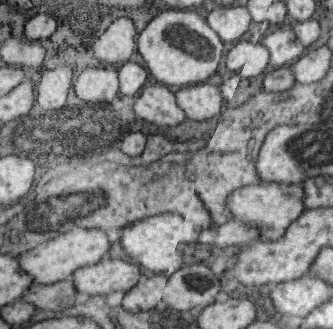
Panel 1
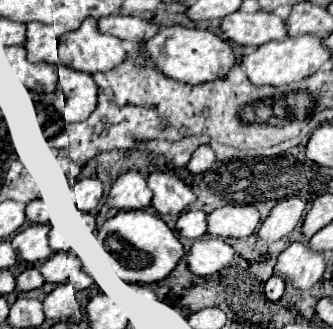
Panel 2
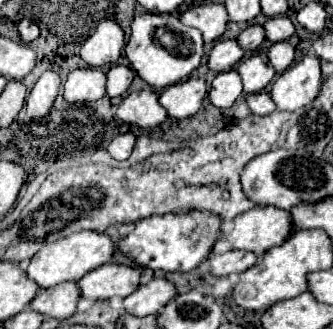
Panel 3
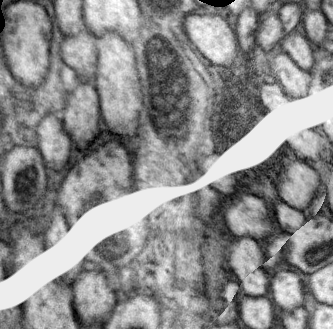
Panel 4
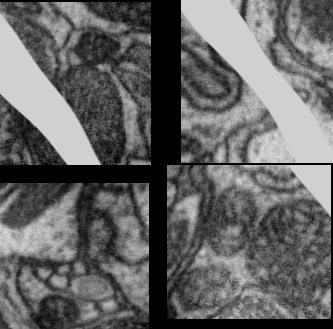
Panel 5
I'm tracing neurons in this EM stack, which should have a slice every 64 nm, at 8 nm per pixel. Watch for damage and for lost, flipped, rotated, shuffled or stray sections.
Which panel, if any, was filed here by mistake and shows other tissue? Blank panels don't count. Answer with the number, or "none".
5

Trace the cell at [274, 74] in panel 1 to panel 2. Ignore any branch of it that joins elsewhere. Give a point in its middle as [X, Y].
[38, 210]

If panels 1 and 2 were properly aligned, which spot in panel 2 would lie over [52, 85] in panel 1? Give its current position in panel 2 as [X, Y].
[289, 219]

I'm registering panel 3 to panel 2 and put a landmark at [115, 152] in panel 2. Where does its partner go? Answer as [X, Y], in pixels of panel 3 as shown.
[208, 136]

